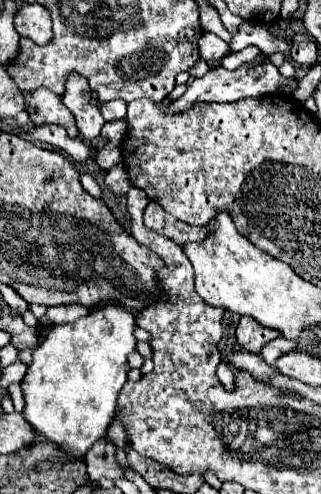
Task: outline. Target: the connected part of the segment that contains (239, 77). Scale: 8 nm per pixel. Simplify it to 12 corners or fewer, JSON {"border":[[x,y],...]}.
{"border":[[265,54],[237,70],[213,66],[171,106],[237,102],[291,88]]}

